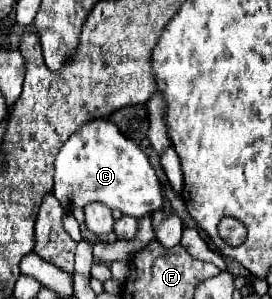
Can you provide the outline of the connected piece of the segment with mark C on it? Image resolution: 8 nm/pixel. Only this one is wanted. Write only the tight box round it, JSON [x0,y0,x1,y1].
[52,119,162,219]

